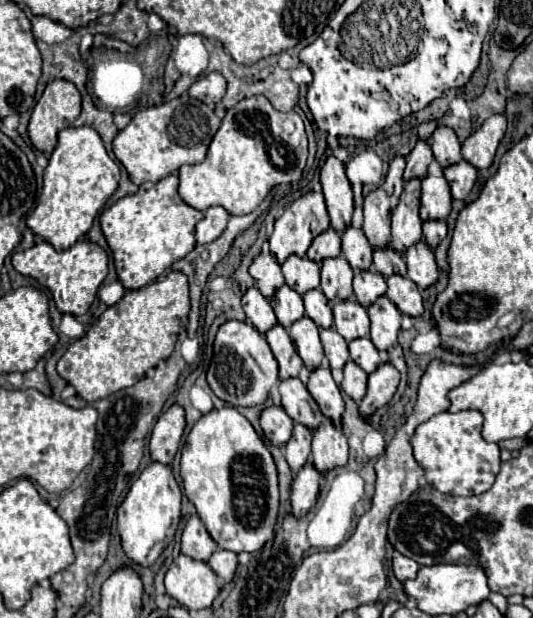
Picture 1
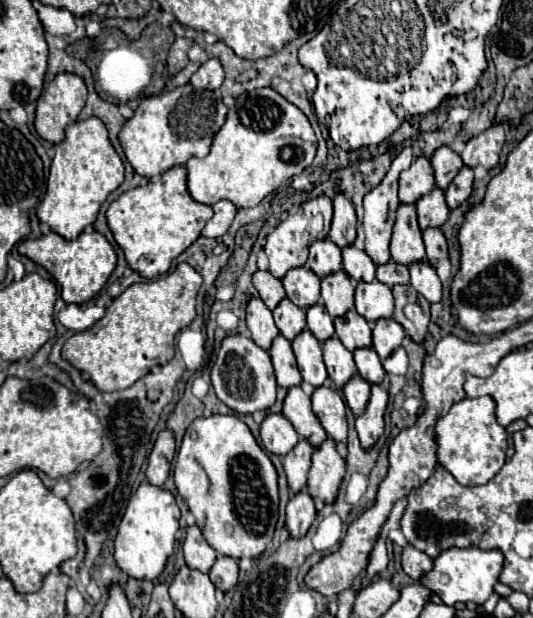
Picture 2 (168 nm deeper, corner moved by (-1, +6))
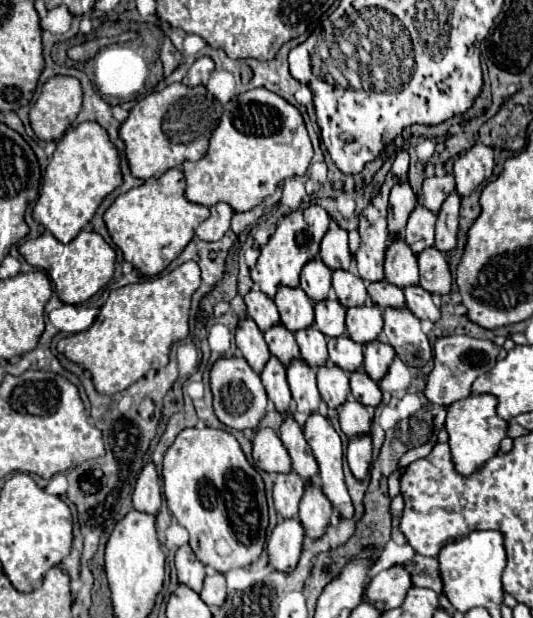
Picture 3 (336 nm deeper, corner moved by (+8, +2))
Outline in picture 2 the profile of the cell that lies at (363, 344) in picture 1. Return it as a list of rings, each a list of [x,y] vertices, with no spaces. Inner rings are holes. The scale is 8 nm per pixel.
[[[358,348],[358,350],[354,350],[354,360],[356,360],[356,368],[358,368],[360,376],[366,382],[378,384],[378,382],[384,380],[384,368],[382,368],[382,362],[380,362],[374,348]]]

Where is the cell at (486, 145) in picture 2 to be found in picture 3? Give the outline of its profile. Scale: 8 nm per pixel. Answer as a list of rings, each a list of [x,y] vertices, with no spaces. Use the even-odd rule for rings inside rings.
[[[475,144],[465,156],[455,160],[453,176],[457,182],[457,194],[469,196],[481,182],[489,180],[493,174],[493,148],[485,144]]]

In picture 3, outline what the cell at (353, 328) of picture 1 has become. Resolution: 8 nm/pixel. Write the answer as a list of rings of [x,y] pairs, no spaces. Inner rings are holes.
[[[339,336],[337,340],[327,340],[329,344],[329,362],[339,366],[345,372],[357,372],[363,368],[363,346],[353,344],[347,336]]]

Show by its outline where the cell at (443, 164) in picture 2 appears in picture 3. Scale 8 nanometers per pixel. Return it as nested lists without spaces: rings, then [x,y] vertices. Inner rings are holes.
[[[451,174],[433,176],[423,182],[423,206],[437,214],[445,202],[445,198],[455,190],[455,180]]]

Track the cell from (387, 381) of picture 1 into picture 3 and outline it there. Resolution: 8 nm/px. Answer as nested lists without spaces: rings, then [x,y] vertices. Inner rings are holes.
[[[359,436],[347,446],[347,462],[355,480],[365,480],[371,466],[371,436]]]

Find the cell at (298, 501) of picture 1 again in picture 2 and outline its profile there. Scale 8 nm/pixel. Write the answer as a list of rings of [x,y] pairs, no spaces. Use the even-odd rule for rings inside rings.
[[[306,490],[296,492],[286,506],[286,526],[290,530],[290,536],[304,536],[314,516],[316,516],[314,498]]]

